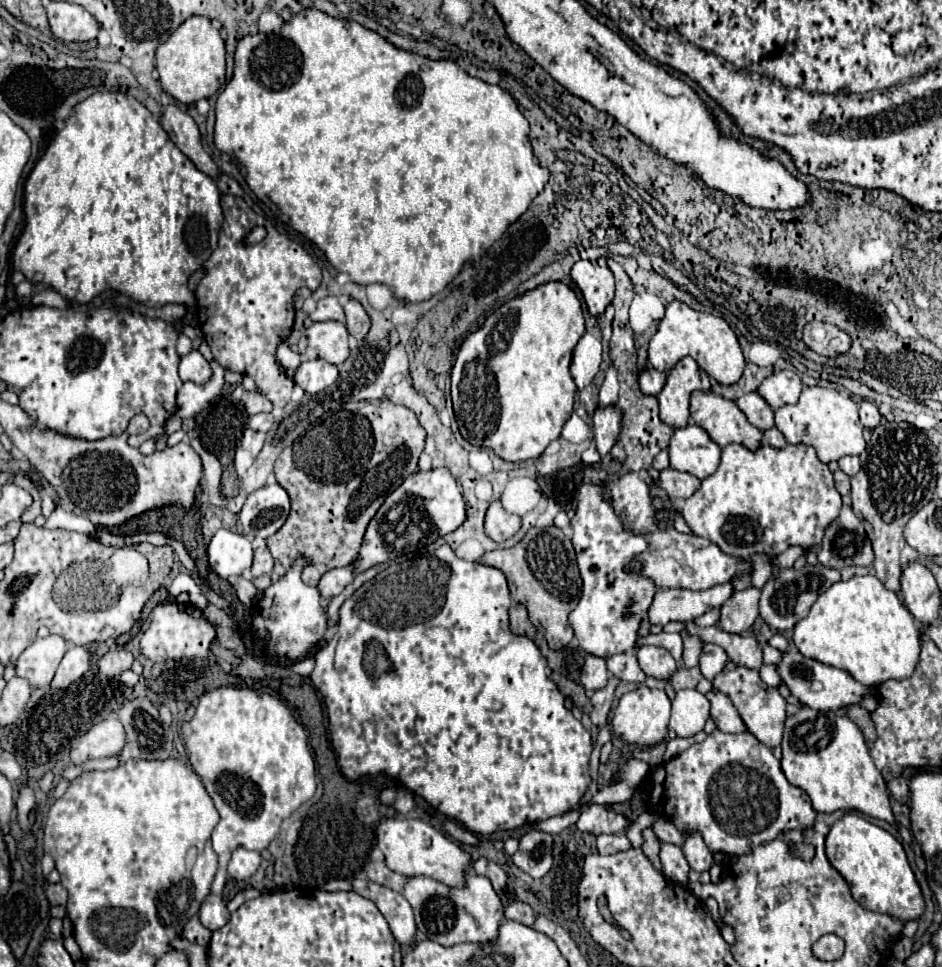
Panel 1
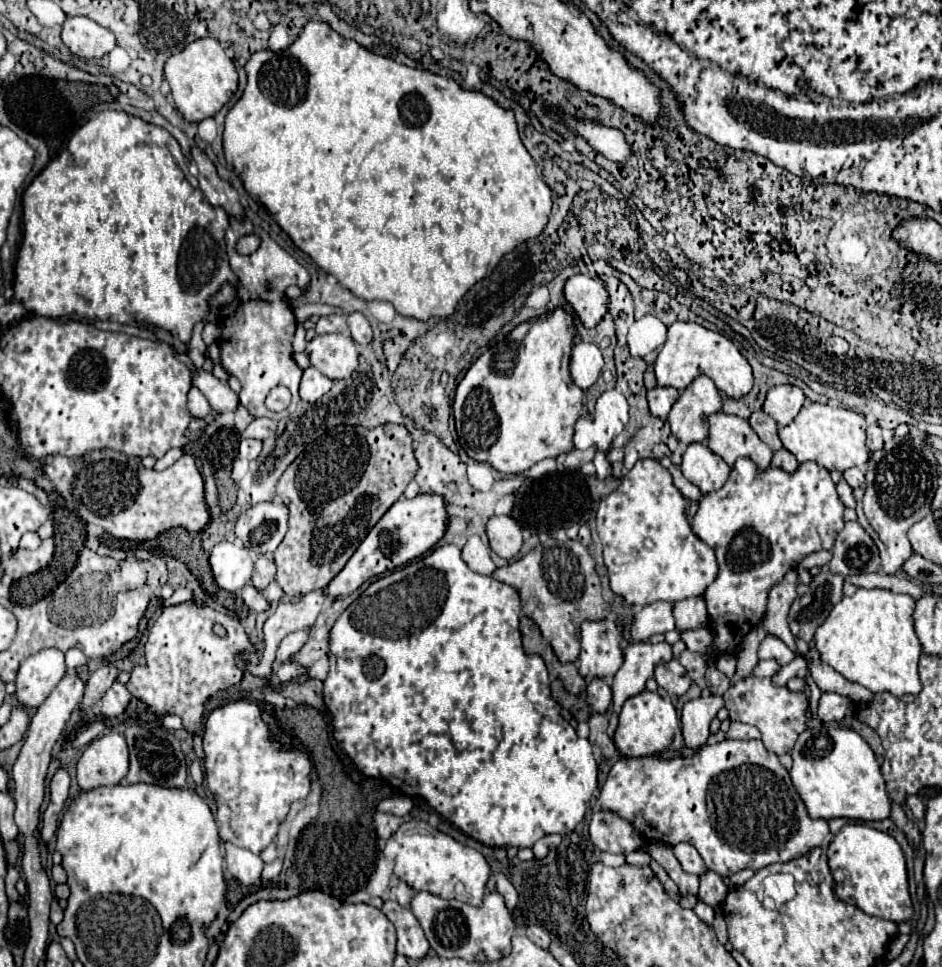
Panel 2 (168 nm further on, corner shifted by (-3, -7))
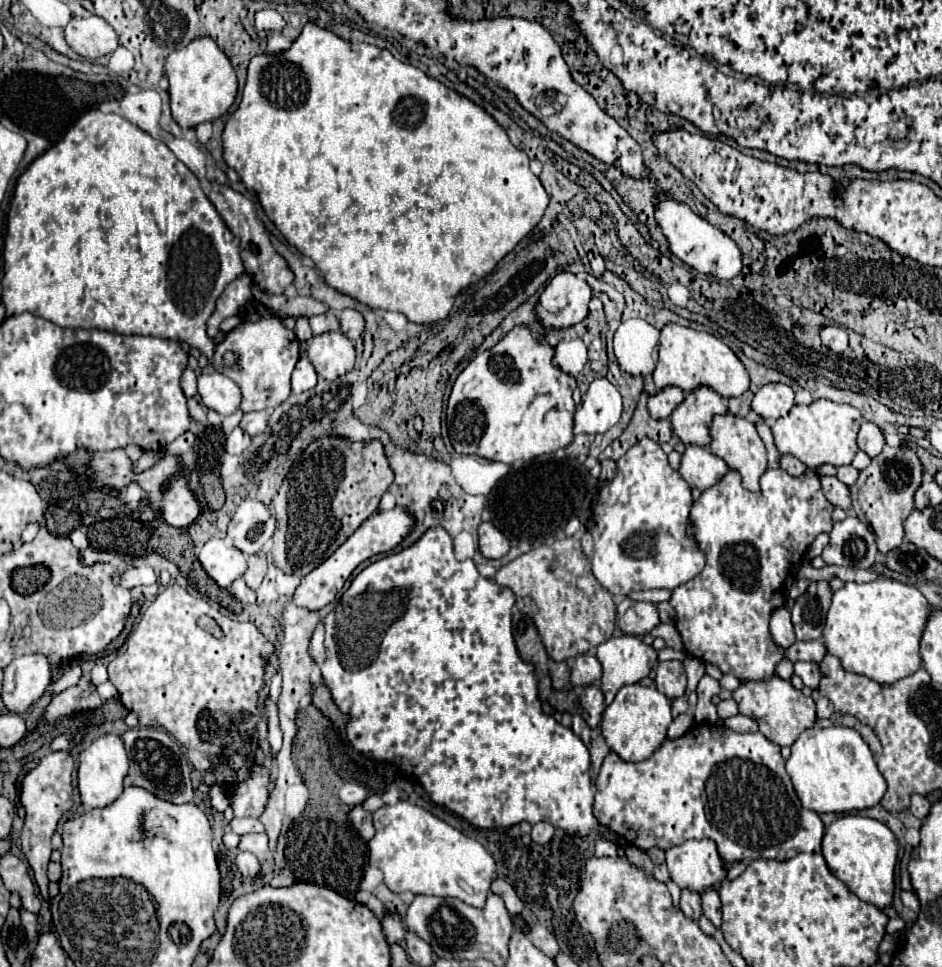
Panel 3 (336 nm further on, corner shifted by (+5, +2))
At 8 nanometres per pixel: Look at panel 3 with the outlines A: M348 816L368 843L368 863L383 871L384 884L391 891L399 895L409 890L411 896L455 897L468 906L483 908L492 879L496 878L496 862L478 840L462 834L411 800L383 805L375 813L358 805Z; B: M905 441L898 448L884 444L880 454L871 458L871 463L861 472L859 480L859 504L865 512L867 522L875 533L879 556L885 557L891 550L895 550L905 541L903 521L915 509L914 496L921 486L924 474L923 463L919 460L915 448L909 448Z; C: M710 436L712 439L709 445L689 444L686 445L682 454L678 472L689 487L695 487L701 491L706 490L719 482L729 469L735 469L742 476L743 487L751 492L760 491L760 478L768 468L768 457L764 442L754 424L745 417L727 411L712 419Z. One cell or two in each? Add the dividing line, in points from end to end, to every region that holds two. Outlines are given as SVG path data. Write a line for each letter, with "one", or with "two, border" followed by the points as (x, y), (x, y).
A: two, border (374, 813), (373, 826), (375, 830), (367, 842)
B: one
C: two, border (708, 445), (707, 447), (718, 455), (730, 468)

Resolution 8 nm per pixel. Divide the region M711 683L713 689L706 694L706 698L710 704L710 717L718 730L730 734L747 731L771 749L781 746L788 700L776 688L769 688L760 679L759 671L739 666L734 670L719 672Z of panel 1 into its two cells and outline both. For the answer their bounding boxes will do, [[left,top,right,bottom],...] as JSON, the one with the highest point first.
[[712,666,787,749],[706,689,747,734]]

